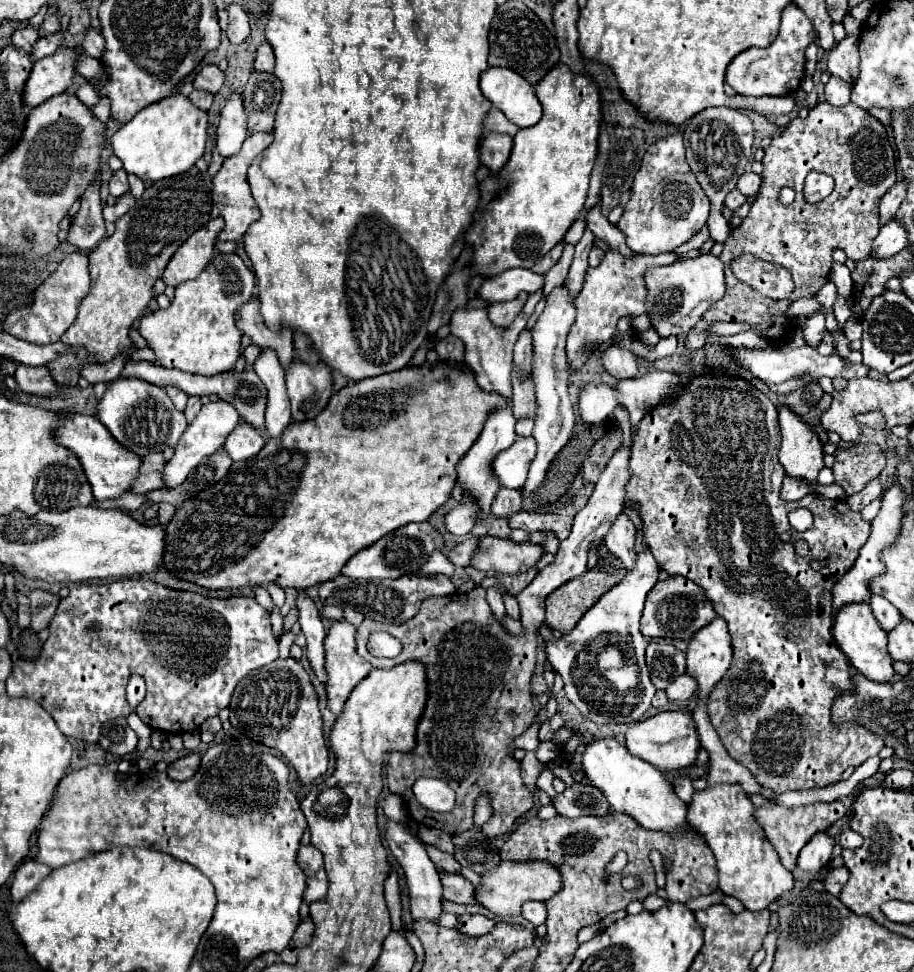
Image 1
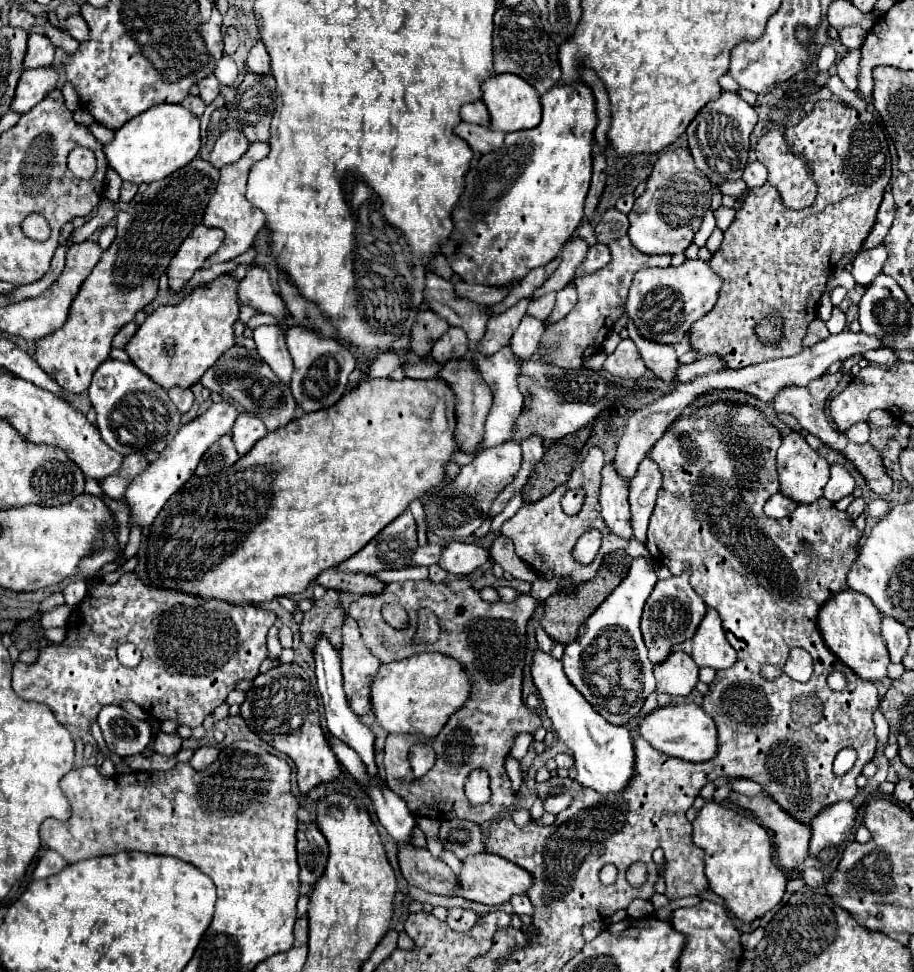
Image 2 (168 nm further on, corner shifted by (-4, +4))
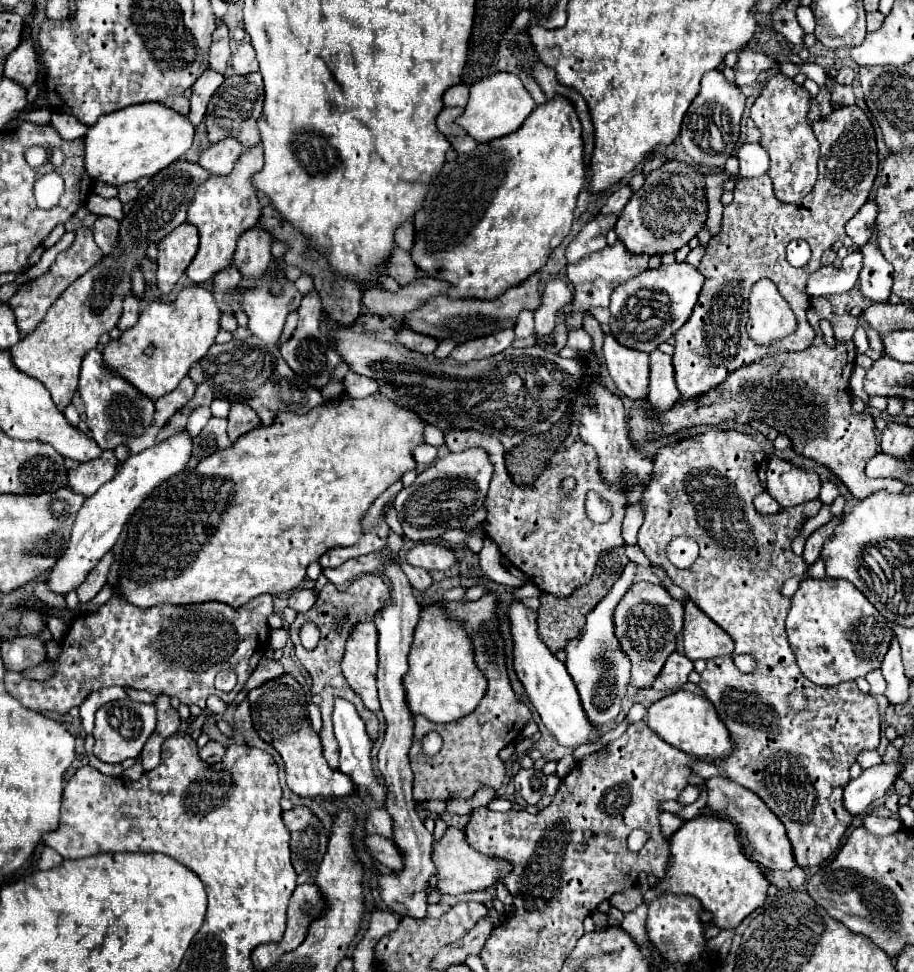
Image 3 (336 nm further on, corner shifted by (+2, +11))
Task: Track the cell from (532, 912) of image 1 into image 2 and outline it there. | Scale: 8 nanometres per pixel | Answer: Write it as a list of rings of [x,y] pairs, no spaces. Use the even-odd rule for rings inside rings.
[[[519,894],[519,896],[511,896],[511,906],[513,906],[513,912],[517,914],[517,916],[521,916],[521,914],[527,914],[527,916],[531,916],[533,914],[533,904],[529,902],[529,898],[525,896],[525,894]]]

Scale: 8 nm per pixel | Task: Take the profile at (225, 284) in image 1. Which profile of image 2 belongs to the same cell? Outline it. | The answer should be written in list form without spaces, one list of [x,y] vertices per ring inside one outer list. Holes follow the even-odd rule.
[[[221,276],[213,280],[209,288],[199,286],[181,304],[161,306],[149,314],[137,334],[127,342],[125,352],[129,354],[131,364],[161,388],[189,388],[193,382],[201,380],[207,368],[213,366],[225,350],[235,344],[233,322],[237,316],[237,282],[231,276]]]

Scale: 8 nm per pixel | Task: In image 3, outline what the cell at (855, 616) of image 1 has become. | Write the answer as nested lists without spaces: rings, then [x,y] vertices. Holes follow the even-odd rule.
[[[827,577],[801,581],[791,601],[787,635],[803,675],[817,685],[837,685],[879,669],[893,631],[855,585]]]

